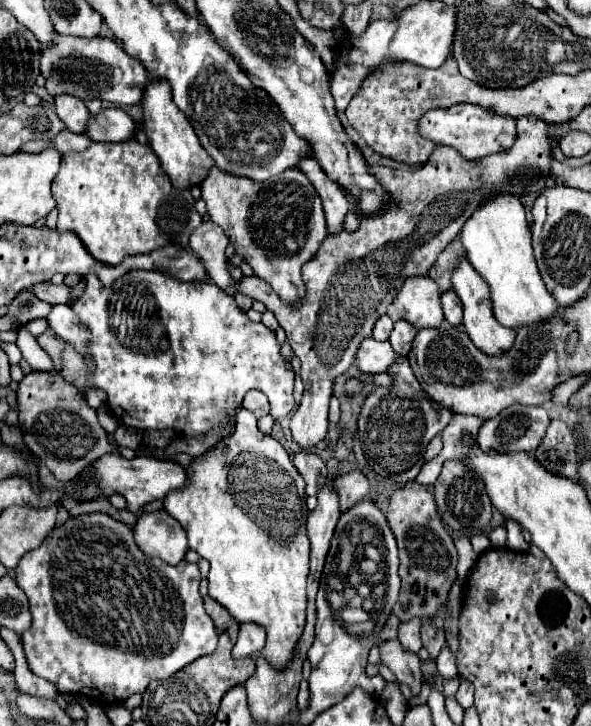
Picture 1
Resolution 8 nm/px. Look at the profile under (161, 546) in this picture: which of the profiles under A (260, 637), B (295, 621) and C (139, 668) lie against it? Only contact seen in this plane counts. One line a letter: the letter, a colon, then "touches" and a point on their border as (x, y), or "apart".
A: apart
B: touches (179, 525)
C: touches (152, 556)

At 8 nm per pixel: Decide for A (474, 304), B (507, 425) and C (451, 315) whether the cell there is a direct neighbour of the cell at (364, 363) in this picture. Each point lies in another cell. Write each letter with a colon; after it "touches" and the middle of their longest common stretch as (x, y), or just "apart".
A: apart
B: apart
C: apart

